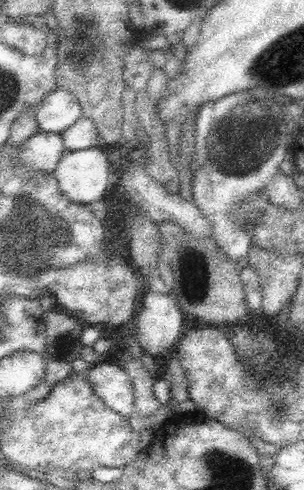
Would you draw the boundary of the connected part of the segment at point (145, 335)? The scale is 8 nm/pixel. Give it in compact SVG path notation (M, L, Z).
M145 290L142 309L136 313L135 321L138 329L135 340L140 344L143 353L152 354L152 356L162 354L166 350L172 352L172 348L176 347L185 331L183 311L179 307L177 299L173 295L158 294L151 290Z

